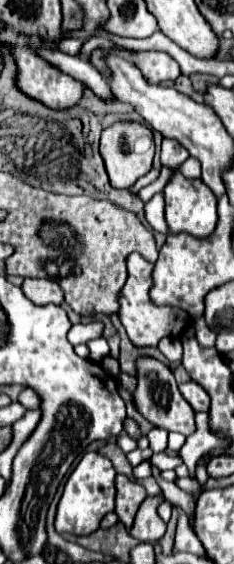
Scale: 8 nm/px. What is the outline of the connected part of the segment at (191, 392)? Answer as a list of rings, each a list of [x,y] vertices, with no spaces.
[[[188,381],[180,385],[180,393],[192,405],[194,411],[208,411],[210,409],[210,395],[200,387],[196,381]]]

